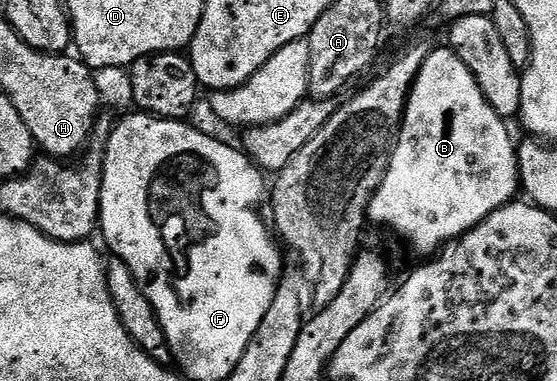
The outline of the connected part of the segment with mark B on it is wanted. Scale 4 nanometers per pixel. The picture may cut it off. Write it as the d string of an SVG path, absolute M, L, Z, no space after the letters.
M435 47L433 54L420 66L420 74L410 88L410 97L406 100L406 112L402 115L402 128L398 131L397 141L390 153L390 165L384 174L382 185L374 191L374 196L370 199L369 223L371 225L379 224L382 228L391 228L400 239L407 240L422 255L422 258L430 258L445 248L450 241L457 240L459 236L472 230L480 222L484 222L484 218L488 218L488 214L511 203L517 197L514 195L519 195L520 181L516 140L510 137L510 128L506 124L509 123L504 117L496 114L496 110L492 110L492 106L488 106L488 98L484 98L480 86L476 86L476 78L472 78L472 70L468 70L468 66L464 66L464 62L460 62L460 58L450 47Z

